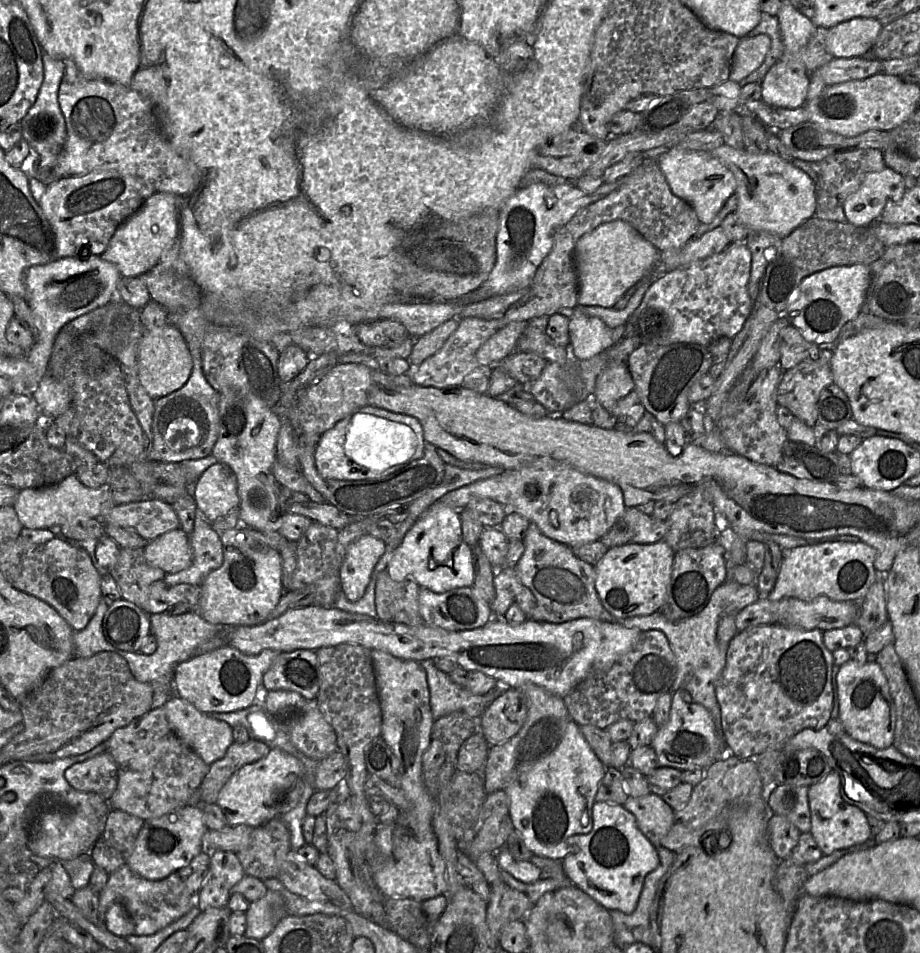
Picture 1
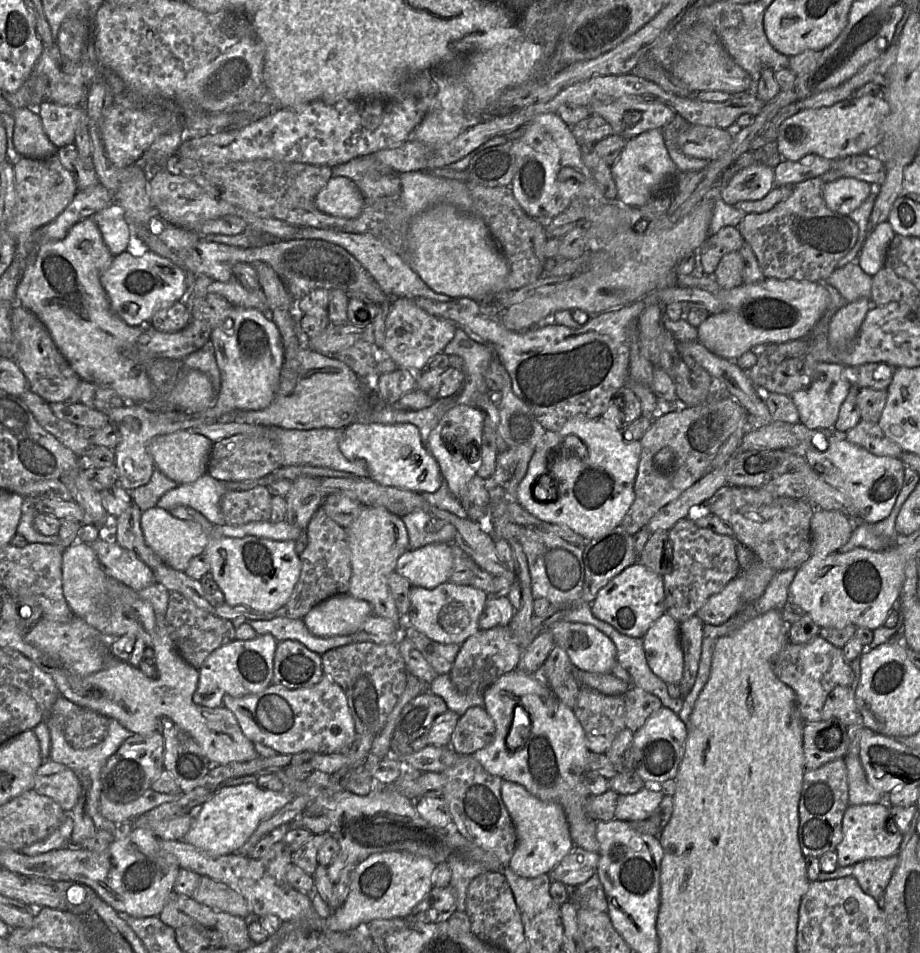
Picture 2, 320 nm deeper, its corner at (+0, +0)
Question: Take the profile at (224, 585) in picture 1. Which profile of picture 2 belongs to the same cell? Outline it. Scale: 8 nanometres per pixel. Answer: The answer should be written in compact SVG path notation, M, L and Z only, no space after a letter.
M178 505L168 511L173 517L198 523L209 537L204 554L209 563L209 572L221 589L227 605L245 606L256 612L267 613L286 604L301 571L294 540L276 541L252 535L224 537L219 534L219 529L215 529L215 524L193 508Z

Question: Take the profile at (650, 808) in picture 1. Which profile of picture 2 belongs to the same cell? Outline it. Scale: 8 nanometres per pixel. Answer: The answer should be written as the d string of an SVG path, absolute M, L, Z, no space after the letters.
M645 785L633 794L619 795L614 818L621 821L649 819L658 808L663 796L655 785Z

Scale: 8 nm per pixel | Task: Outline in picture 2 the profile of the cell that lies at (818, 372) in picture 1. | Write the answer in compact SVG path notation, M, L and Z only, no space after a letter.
M866 363L858 366L845 366L844 372L851 386L858 389L870 387L887 390L895 368L887 363Z

